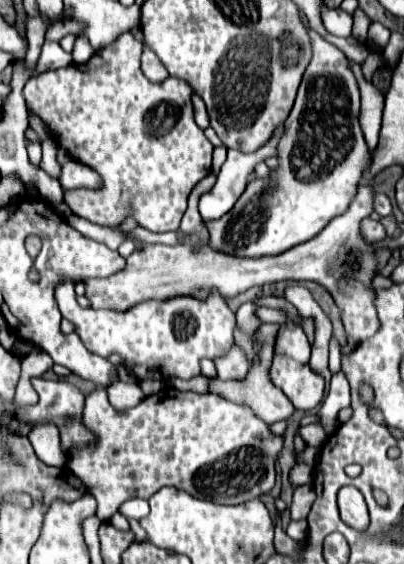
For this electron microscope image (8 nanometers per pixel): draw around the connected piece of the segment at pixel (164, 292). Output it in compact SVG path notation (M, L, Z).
M359 186L357 196L351 200L345 214L335 216L315 238L303 242L283 254L265 256L265 258L235 258L211 250L203 244L181 244L181 246L137 246L137 250L127 258L127 264L121 272L107 278L83 280L85 296L91 302L91 308L107 310L127 310L145 300L169 300L177 296L207 298L211 292L219 292L225 300L235 298L237 294L263 284L273 284L279 280L311 280L321 284L335 300L345 332L357 342L369 340L377 334L379 316L377 306L373 304L377 290L373 288L373 278L377 276L379 260L377 250L371 242L361 236L361 220L373 214L373 186Z

